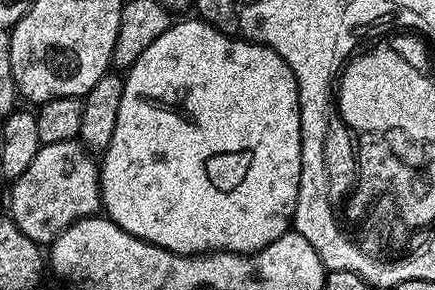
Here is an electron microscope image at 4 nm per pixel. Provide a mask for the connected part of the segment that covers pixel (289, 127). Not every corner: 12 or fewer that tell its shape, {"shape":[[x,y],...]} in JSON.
{"shape":[[202,19],[124,72],[112,223],[180,255],[290,230],[295,73]]}

